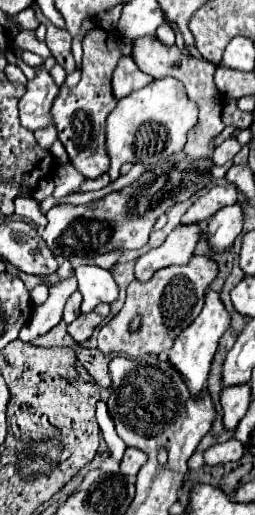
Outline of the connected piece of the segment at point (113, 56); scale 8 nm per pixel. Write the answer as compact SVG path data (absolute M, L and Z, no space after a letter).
M94 27L86 33L82 43L84 47L82 79L74 87L62 85L60 93L56 95L50 107L58 139L62 141L72 167L86 179L98 179L110 169L110 157L106 153L106 139L104 139L104 121L108 117L108 111L116 107L116 97L112 95L110 79L122 53L116 45L108 45L108 39L110 35L100 27Z

